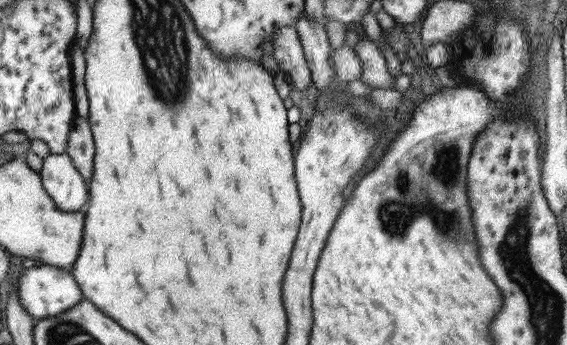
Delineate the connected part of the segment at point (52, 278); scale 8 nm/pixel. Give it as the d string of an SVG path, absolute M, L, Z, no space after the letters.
M38 264L34 267L23 268L18 274L16 293L19 304L33 320L59 316L83 299L80 288L69 271Z

